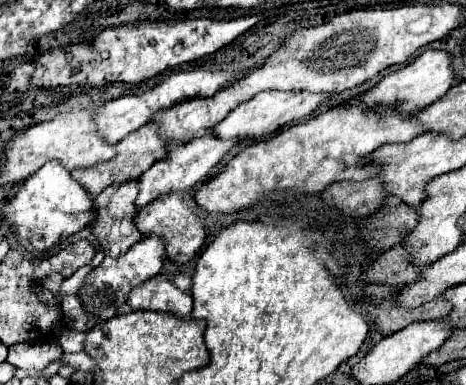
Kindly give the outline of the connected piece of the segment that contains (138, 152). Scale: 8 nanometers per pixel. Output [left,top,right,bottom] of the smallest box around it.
[72,123,166,197]

